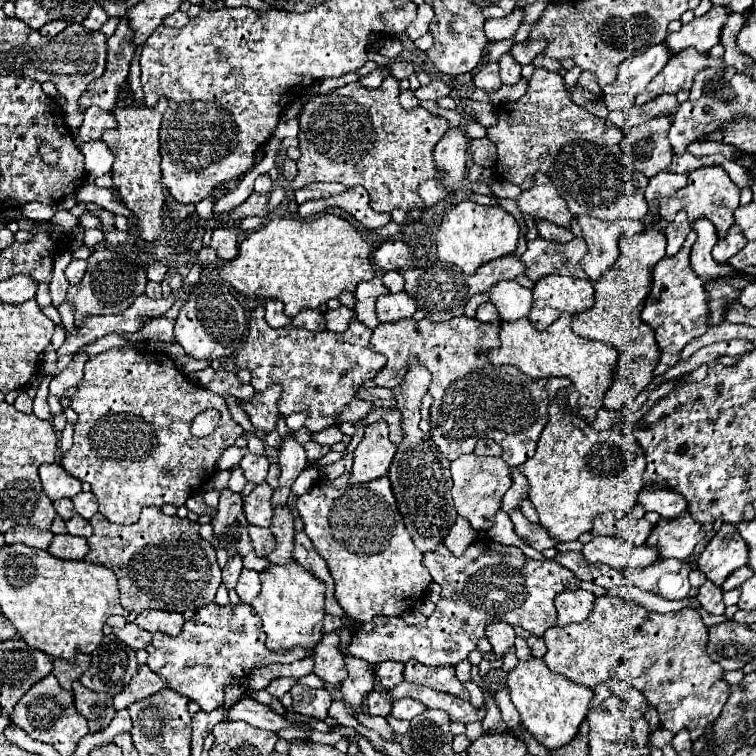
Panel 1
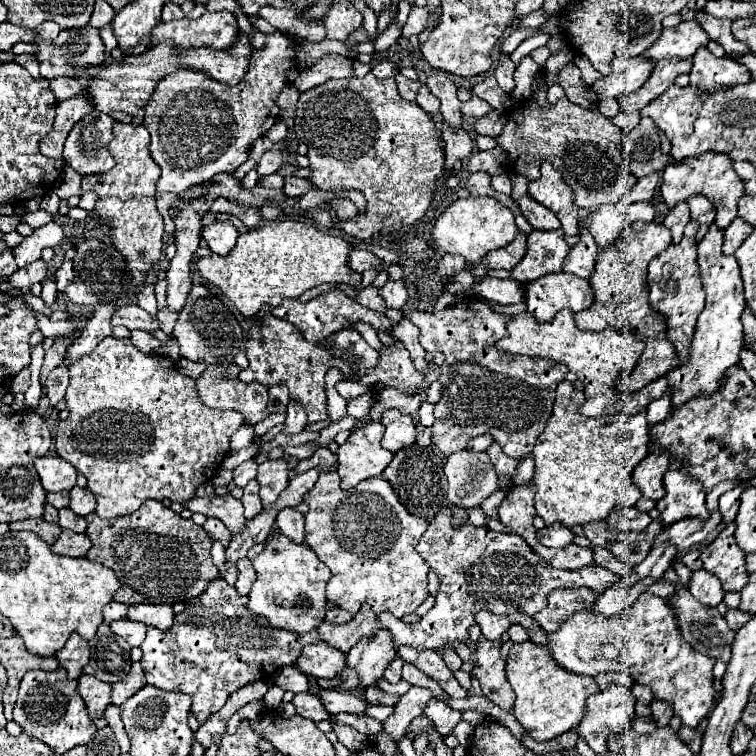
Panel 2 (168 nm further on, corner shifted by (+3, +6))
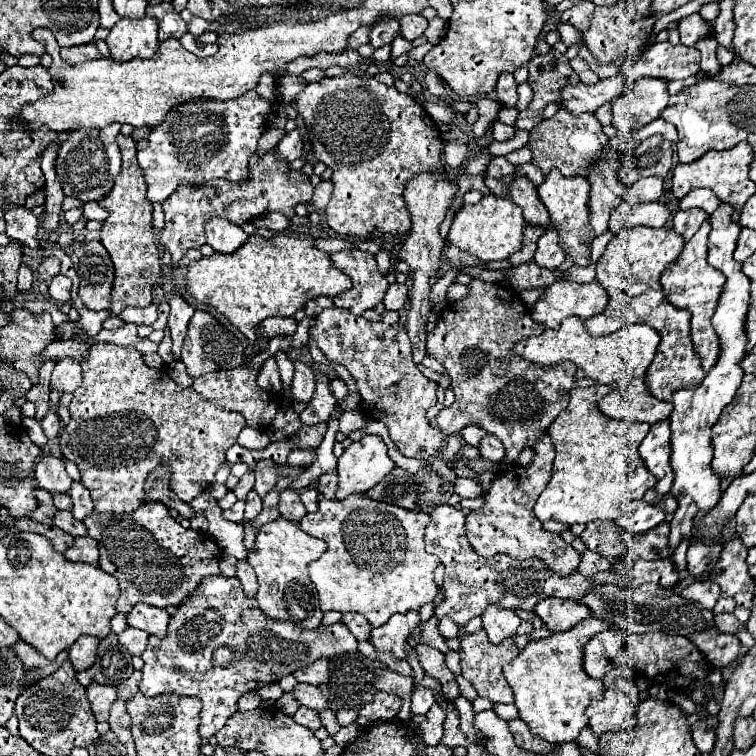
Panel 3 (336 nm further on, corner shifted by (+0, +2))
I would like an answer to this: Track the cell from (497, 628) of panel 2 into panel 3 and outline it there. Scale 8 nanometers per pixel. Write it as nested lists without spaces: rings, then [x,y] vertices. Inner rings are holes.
[[[490,605],[484,611],[482,619],[484,619],[484,631],[488,633],[488,637],[494,645],[502,643],[508,637],[514,637],[516,629],[522,621],[522,619],[518,619],[518,615],[512,609],[502,609],[496,605]]]

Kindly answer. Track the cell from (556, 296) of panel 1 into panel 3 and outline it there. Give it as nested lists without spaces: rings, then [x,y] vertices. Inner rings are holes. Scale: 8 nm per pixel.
[[[560,279],[560,281],[552,283],[550,287],[546,287],[544,295],[534,303],[532,317],[538,323],[544,323],[550,329],[558,329],[566,317],[576,315],[580,319],[588,319],[588,317],[594,317],[594,315],[602,313],[606,309],[606,303],[608,303],[608,293],[602,289],[602,285],[598,281],[592,281],[592,283],[572,283],[572,281]]]

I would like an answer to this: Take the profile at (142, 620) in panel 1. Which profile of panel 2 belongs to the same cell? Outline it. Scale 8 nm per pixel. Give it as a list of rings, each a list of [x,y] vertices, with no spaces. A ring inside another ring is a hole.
[[[131,605],[127,619],[153,625],[161,631],[167,631],[173,625],[173,607],[171,605]]]

